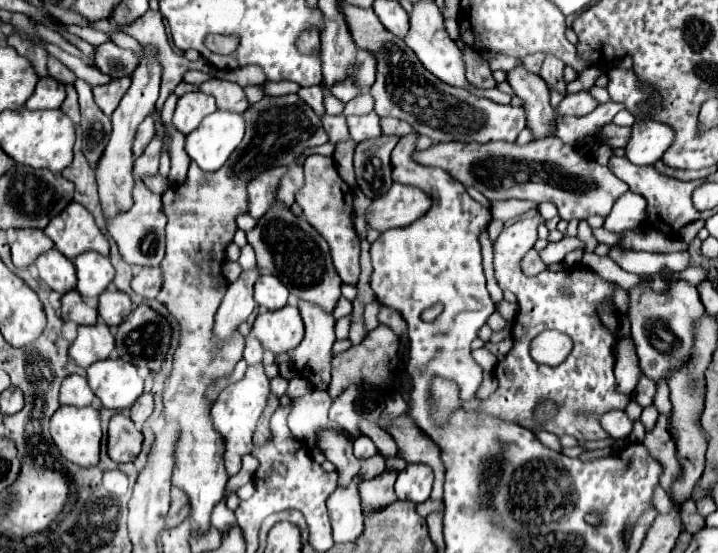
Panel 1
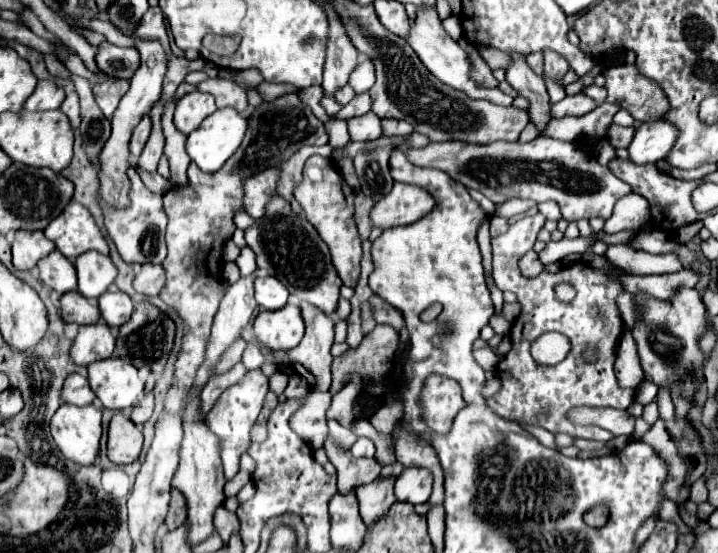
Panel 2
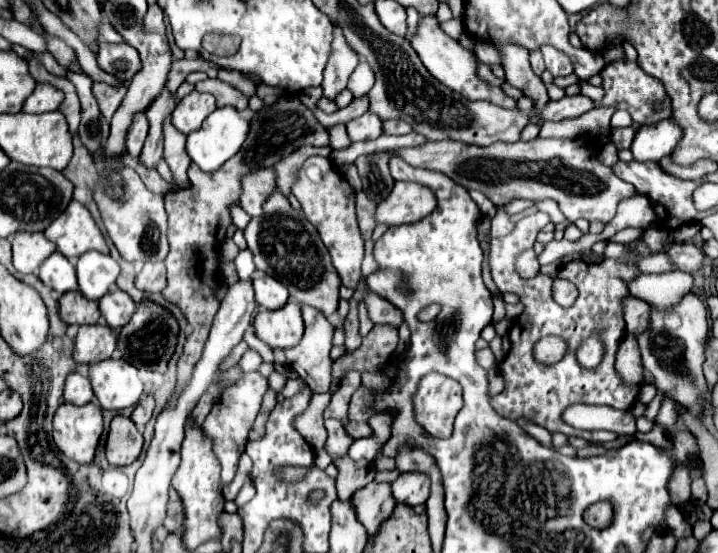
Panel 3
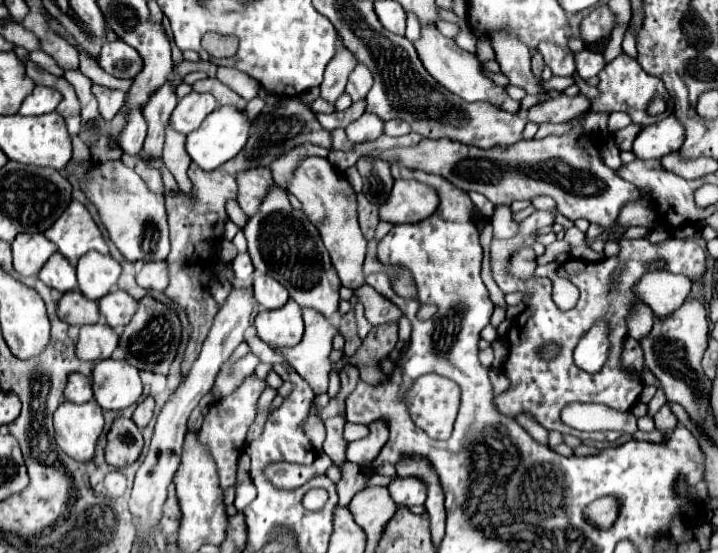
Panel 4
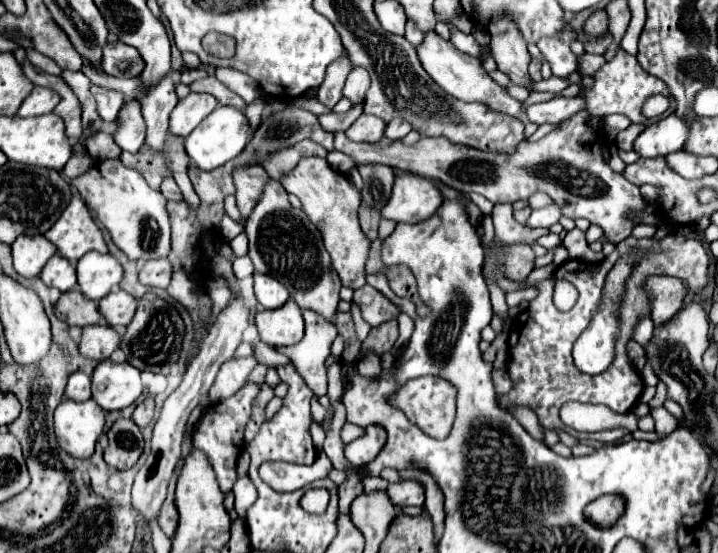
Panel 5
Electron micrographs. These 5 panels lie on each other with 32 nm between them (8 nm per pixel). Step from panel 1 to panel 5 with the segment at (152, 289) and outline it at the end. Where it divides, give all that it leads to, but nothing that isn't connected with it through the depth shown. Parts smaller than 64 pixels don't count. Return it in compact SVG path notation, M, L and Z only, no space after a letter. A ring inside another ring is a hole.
M164 258L164 260L148 260L140 270L138 280L148 288L168 288L170 276L172 276L172 266Z

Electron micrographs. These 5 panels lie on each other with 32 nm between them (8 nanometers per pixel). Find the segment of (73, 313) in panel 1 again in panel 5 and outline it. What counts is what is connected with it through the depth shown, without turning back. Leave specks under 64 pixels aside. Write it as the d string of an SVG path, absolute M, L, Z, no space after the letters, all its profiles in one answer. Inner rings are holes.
M70 290L60 296L56 302L56 316L74 326L88 326L88 324L100 324L102 314L98 312L98 304L88 300L80 290Z

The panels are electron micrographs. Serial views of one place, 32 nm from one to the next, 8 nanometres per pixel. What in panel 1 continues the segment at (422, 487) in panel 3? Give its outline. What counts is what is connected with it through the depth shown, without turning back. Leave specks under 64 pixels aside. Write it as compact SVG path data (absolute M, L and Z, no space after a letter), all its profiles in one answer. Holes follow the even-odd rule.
M408 464L396 480L396 496L398 500L424 502L430 498L434 474L428 464Z

